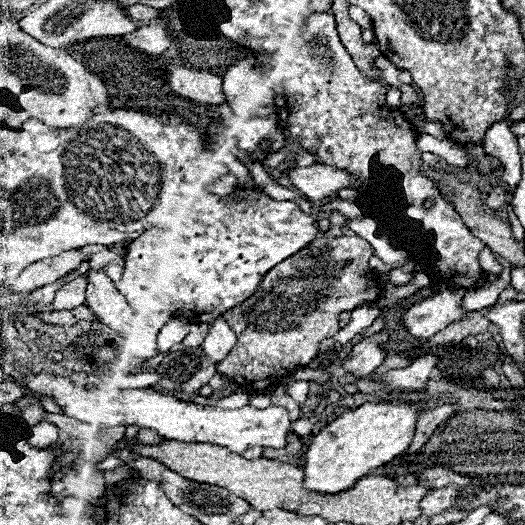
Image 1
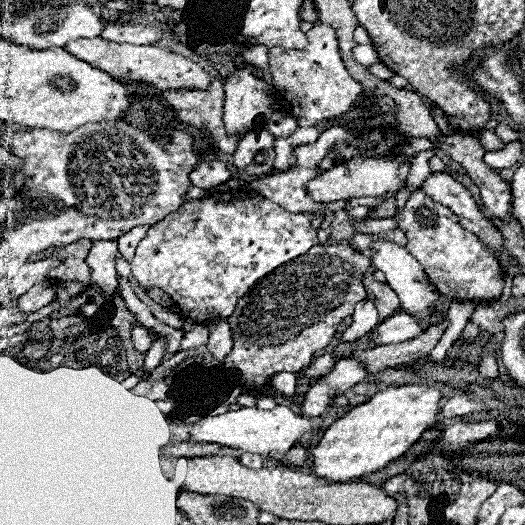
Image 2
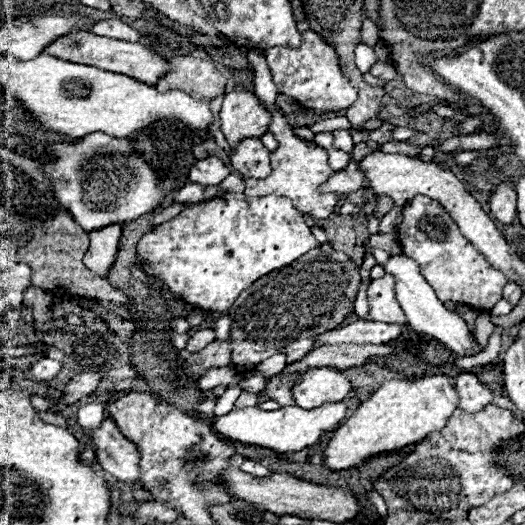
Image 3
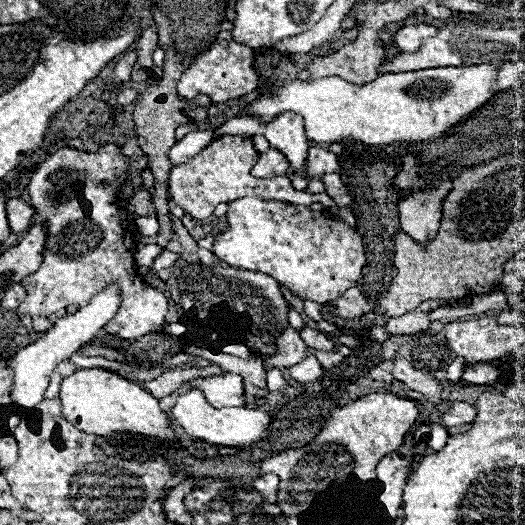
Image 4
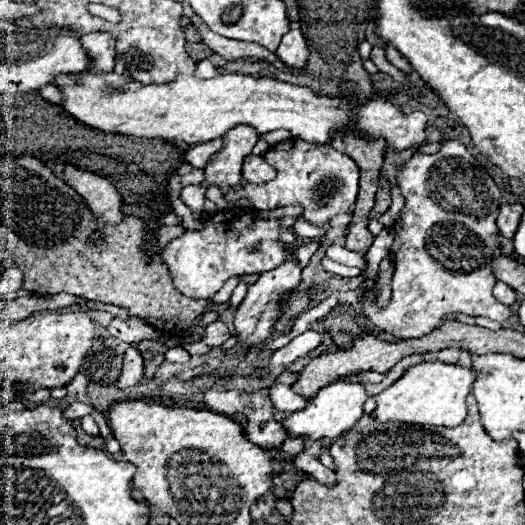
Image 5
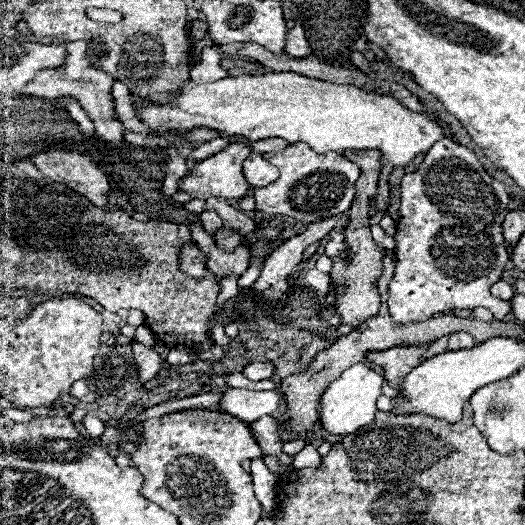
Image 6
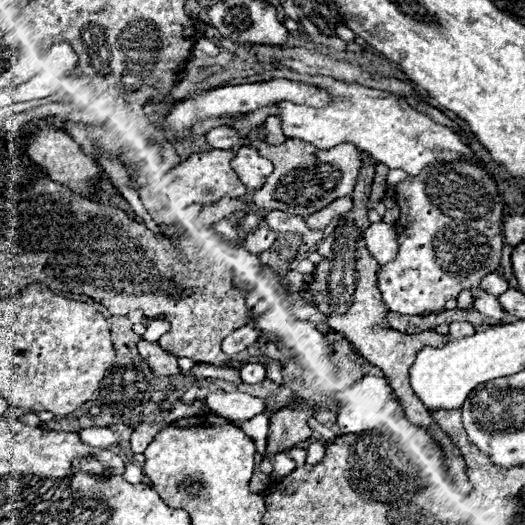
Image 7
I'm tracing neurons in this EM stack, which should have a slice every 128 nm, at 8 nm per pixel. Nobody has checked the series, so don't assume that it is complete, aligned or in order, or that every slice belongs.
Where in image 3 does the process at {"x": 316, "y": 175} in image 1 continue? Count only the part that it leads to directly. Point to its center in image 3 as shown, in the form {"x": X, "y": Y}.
{"x": 401, "y": 177}

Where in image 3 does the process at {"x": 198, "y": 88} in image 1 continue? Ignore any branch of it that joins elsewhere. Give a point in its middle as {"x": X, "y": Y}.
{"x": 142, "y": 63}

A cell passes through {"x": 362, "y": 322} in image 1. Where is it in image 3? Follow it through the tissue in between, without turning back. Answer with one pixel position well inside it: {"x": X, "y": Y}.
{"x": 362, "y": 306}

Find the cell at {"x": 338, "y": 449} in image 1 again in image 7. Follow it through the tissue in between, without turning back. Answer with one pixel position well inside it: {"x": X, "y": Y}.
{"x": 443, "y": 378}

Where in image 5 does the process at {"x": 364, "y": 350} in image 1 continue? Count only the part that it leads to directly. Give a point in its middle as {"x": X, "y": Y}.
{"x": 283, "y": 399}

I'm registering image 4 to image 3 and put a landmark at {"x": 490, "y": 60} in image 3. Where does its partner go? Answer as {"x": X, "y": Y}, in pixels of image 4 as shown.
{"x": 34, "y": 60}

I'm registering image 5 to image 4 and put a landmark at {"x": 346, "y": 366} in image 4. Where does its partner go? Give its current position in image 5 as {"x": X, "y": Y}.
{"x": 178, "y": 366}

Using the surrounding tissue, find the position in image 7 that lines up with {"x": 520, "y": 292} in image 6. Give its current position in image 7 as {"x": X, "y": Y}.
{"x": 516, "y": 288}

